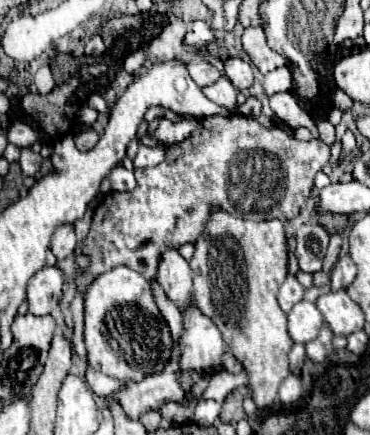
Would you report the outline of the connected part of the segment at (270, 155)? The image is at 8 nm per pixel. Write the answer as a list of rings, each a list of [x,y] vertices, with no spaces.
[[[234,114],[234,116],[210,116],[210,118],[202,118],[198,120],[194,132],[182,140],[182,142],[176,142],[176,144],[170,144],[166,146],[164,142],[160,142],[160,148],[166,152],[164,160],[160,164],[156,164],[154,168],[136,168],[136,182],[138,186],[132,190],[132,192],[108,192],[106,198],[96,206],[94,210],[94,218],[92,218],[92,228],[82,244],[82,254],[90,258],[90,264],[86,270],[76,270],[76,288],[84,294],[86,288],[90,286],[90,282],[100,276],[102,272],[108,272],[110,268],[114,266],[128,266],[132,270],[136,270],[138,274],[142,274],[146,280],[154,280],[156,278],[156,270],[158,270],[158,260],[162,258],[162,252],[166,248],[180,248],[182,244],[194,244],[198,240],[198,236],[202,234],[202,230],[206,228],[208,220],[210,220],[210,206],[218,206],[220,210],[224,212],[230,212],[232,216],[238,216],[238,218],[244,218],[244,220],[272,220],[272,218],[278,218],[278,220],[292,220],[298,216],[302,204],[310,198],[312,194],[312,188],[314,188],[314,176],[318,170],[322,170],[328,162],[330,162],[330,146],[324,144],[320,138],[312,138],[312,140],[296,140],[290,132],[274,126],[274,128],[264,128],[262,124],[258,124],[254,118],[248,118],[248,116],[240,116],[240,114]]]

